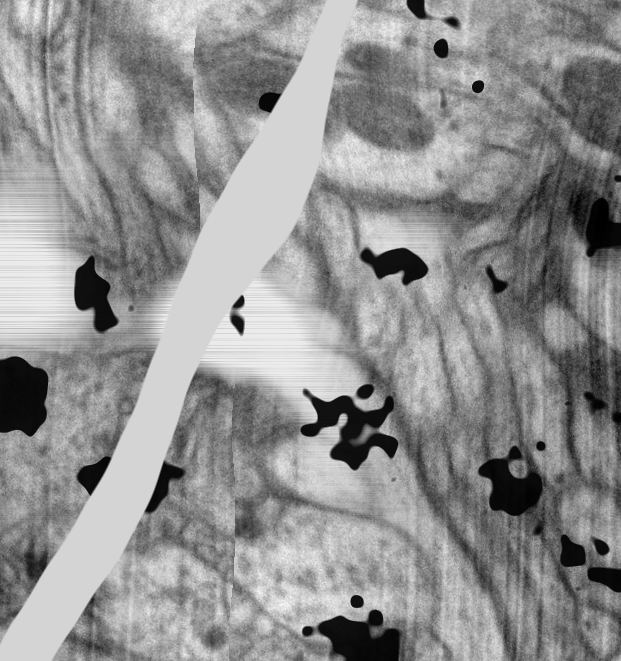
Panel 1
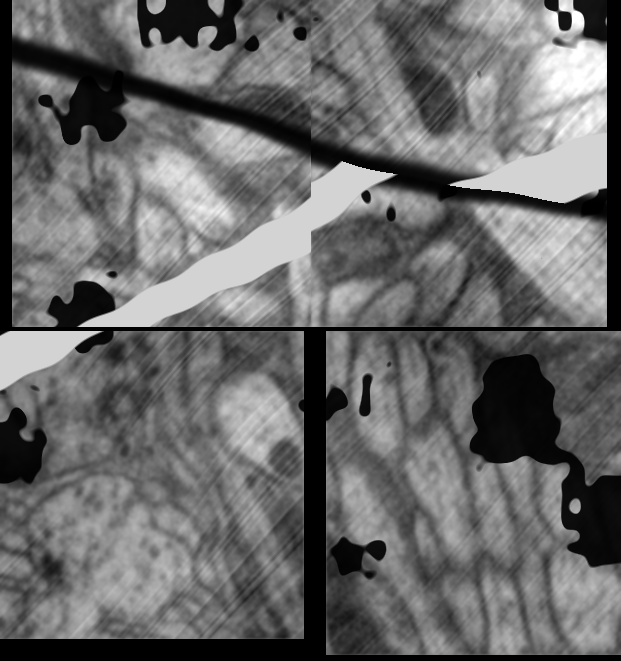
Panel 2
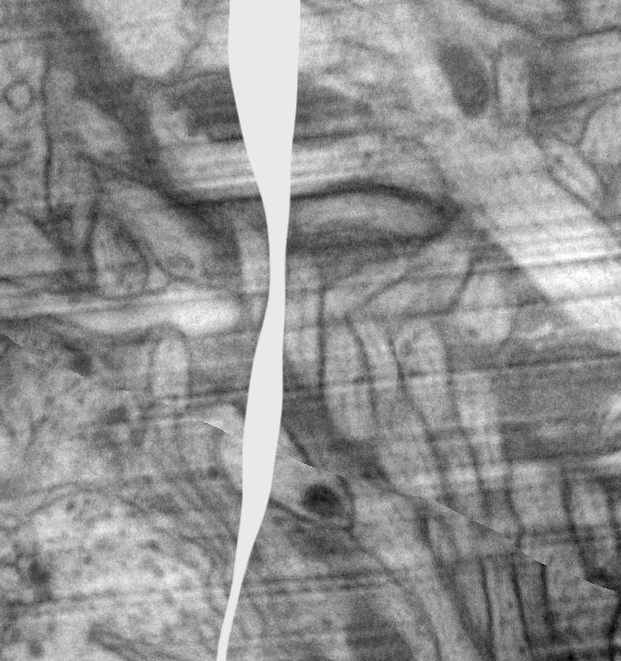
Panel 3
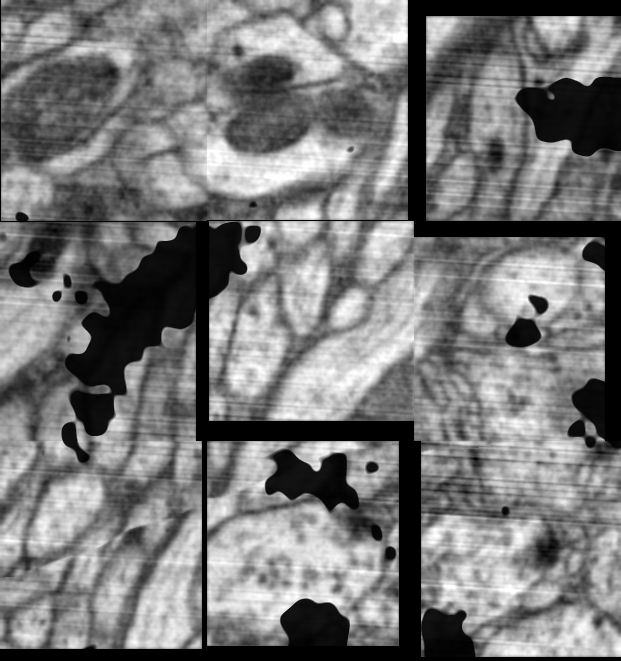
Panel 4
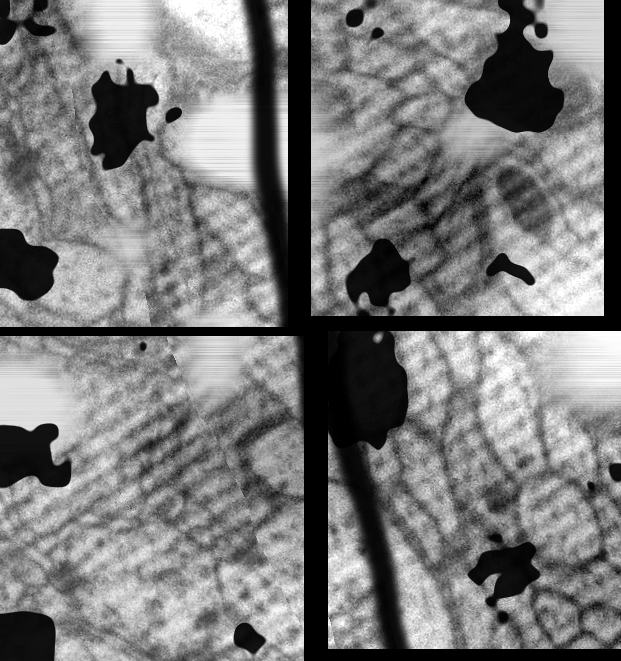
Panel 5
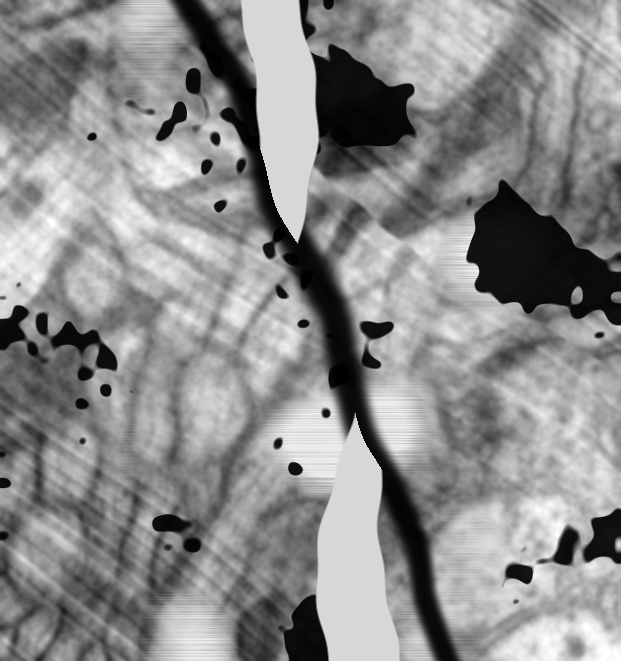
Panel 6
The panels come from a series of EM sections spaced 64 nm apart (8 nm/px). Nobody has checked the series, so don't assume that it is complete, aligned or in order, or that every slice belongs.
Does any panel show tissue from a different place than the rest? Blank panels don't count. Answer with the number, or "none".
none

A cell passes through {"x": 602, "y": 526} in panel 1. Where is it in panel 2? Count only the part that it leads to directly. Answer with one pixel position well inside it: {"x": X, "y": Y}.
{"x": 589, "y": 603}

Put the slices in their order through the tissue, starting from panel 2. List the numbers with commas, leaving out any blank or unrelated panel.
2, 3, 6, 5, 1, 4

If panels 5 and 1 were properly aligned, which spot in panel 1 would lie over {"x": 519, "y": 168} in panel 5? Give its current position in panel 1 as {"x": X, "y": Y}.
{"x": 587, "y": 184}

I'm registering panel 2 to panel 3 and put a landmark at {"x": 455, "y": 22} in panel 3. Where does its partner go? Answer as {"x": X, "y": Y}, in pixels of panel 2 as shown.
{"x": 427, "y": 47}

